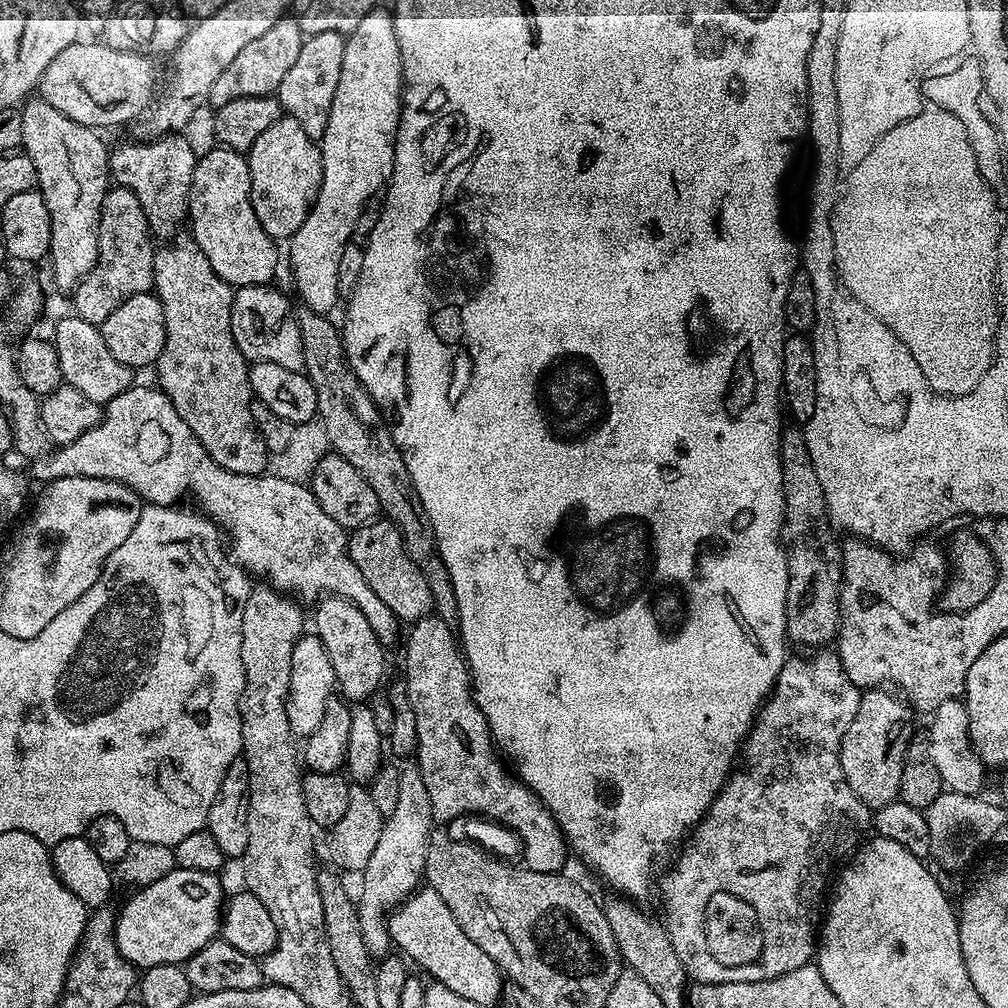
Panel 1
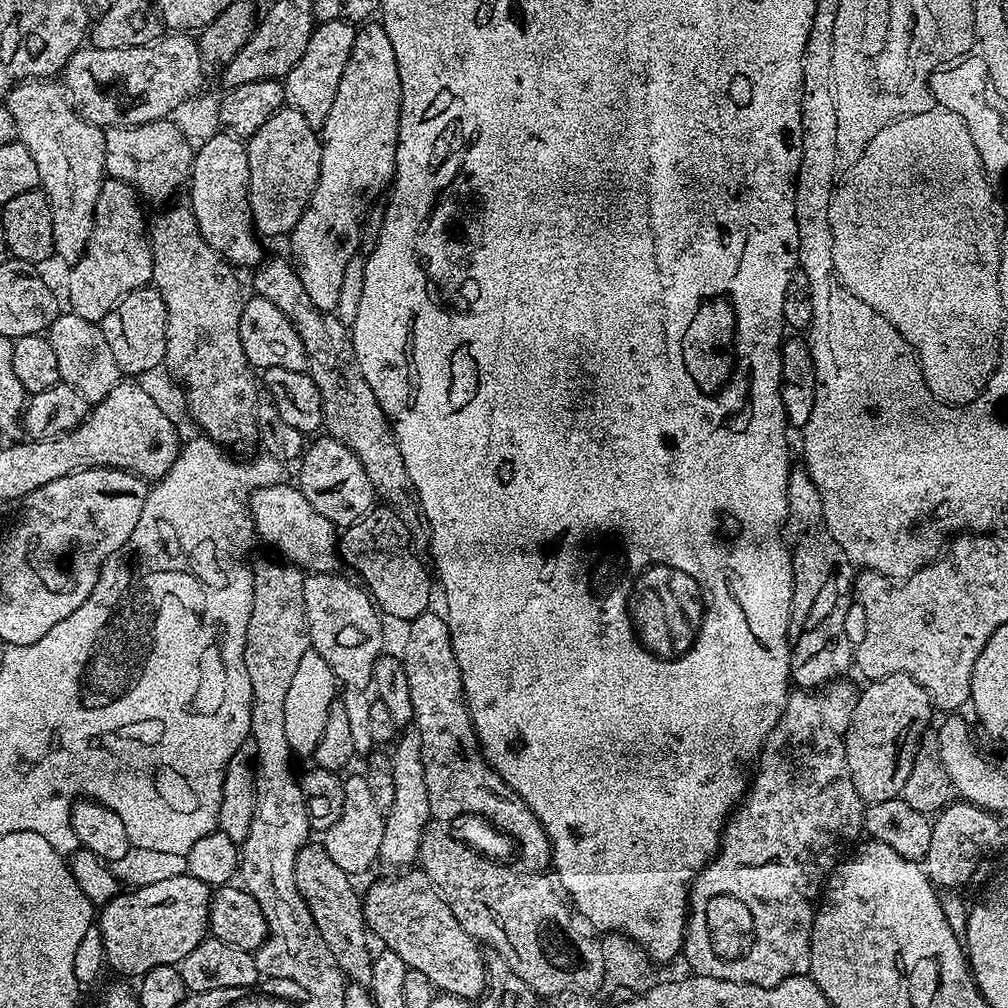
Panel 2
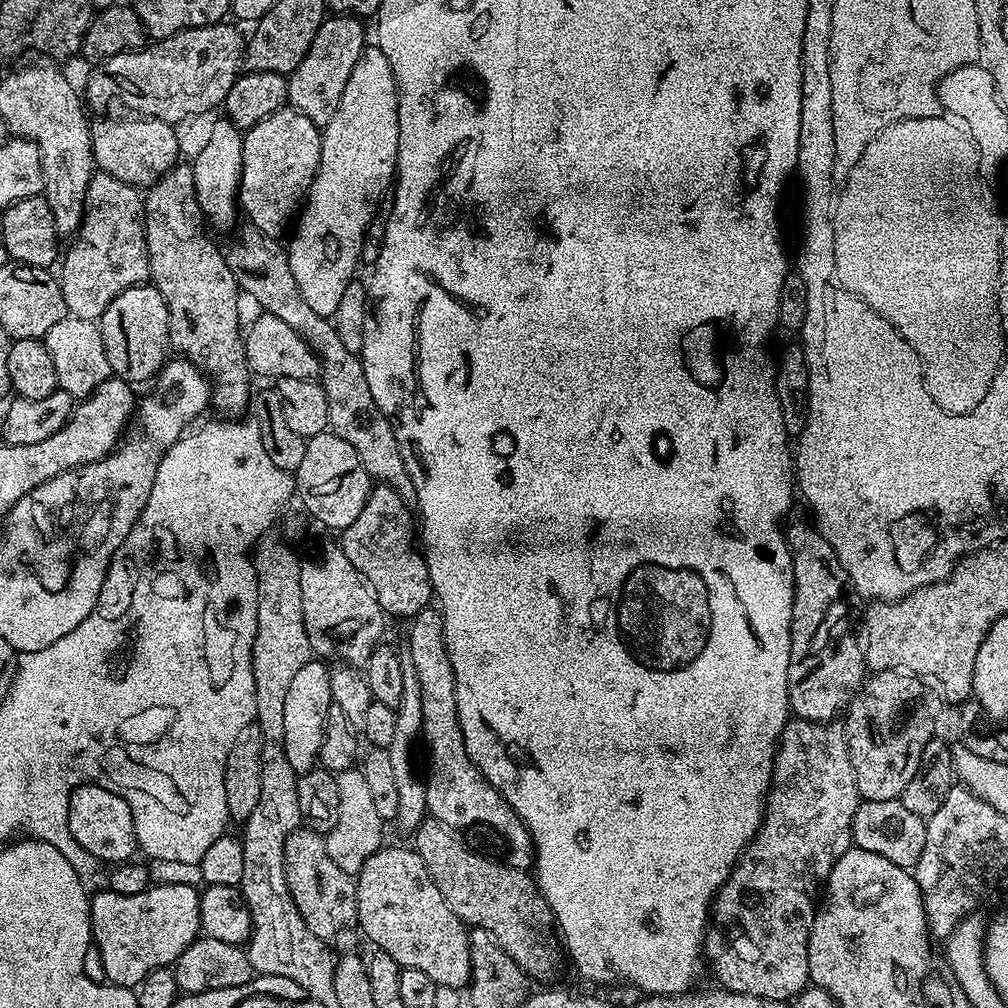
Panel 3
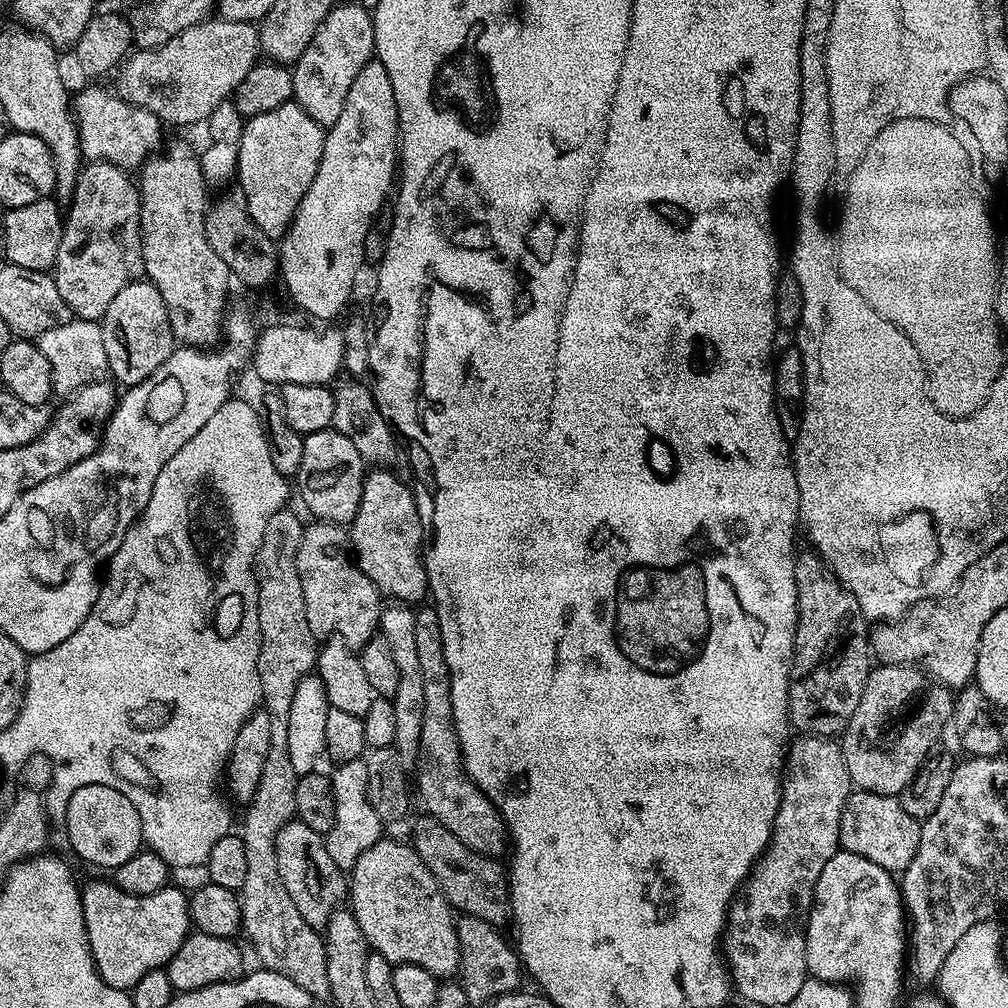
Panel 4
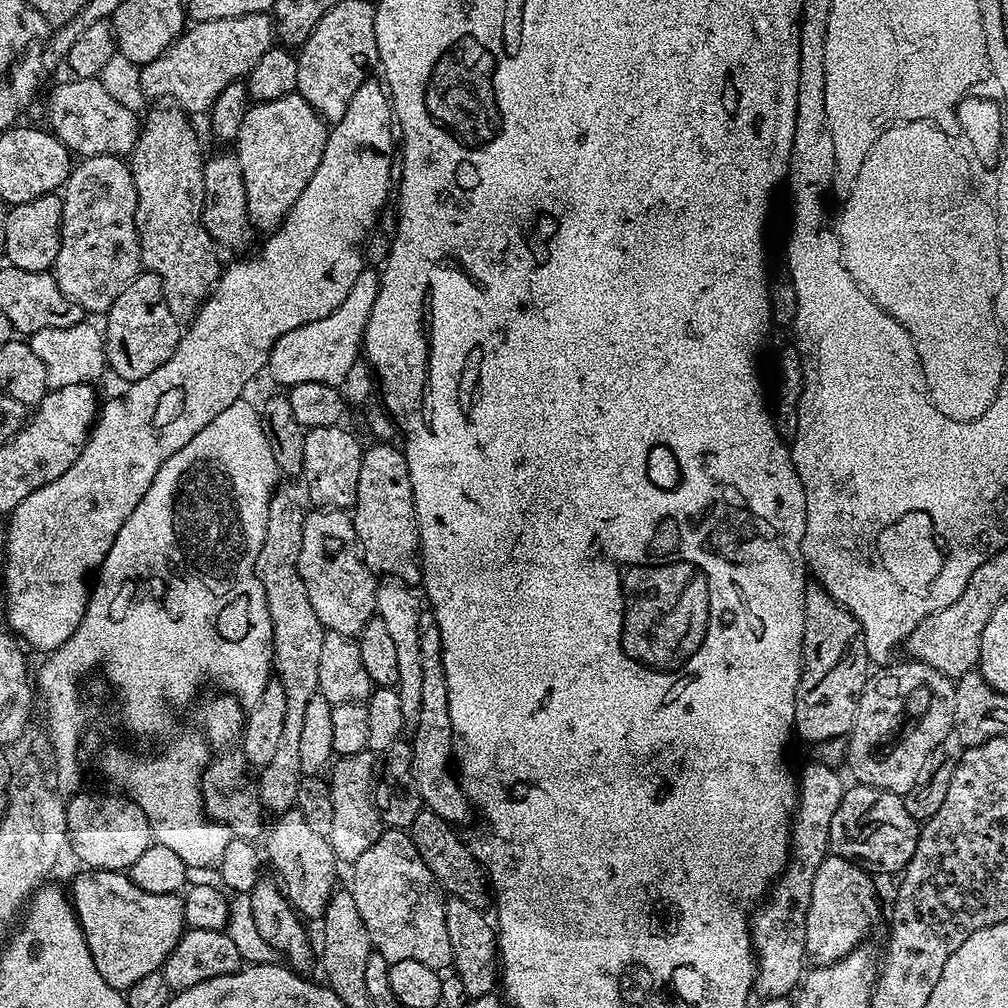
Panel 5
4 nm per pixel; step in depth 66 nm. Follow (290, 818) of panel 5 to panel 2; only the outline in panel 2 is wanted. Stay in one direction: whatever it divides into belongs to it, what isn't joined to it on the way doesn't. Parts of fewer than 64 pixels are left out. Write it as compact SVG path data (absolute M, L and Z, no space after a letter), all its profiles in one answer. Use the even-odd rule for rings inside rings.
M320 842L304 845L294 864L294 874L298 890L314 918L314 926L318 926L318 934L322 934L326 946L330 946L330 954L334 954L334 962L338 962L345 981L368 985L374 948L368 945L370 929L364 920L361 893L356 893L356 888L352 885L355 884L353 877L347 876L331 860L330 854L326 854L324 845Z

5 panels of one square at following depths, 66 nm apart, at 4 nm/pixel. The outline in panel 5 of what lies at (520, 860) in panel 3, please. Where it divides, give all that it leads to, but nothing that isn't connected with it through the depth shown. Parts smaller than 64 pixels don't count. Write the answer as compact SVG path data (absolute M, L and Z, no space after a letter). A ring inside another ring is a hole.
M430 610L421 611L420 614L418 647L422 650L422 714L418 714L418 722L414 726L413 732L416 733L410 736L414 782L418 782L420 798L427 811L438 814L438 818L442 818L447 824L461 826L460 824L467 822L468 815L473 815L474 809L460 788L459 779L454 775L454 737L450 726L450 698L446 686L446 670L442 662L442 638L438 630L436 616Z

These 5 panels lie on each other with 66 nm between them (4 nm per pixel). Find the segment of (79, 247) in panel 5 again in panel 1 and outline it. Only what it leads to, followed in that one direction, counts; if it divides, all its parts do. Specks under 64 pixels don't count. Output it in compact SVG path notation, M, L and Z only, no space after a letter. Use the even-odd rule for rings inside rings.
M109 187L100 211L100 241L98 242L98 262L90 274L71 293L70 300L75 315L86 322L99 326L134 294L152 292L154 288L154 237L142 214L142 202L129 188Z

